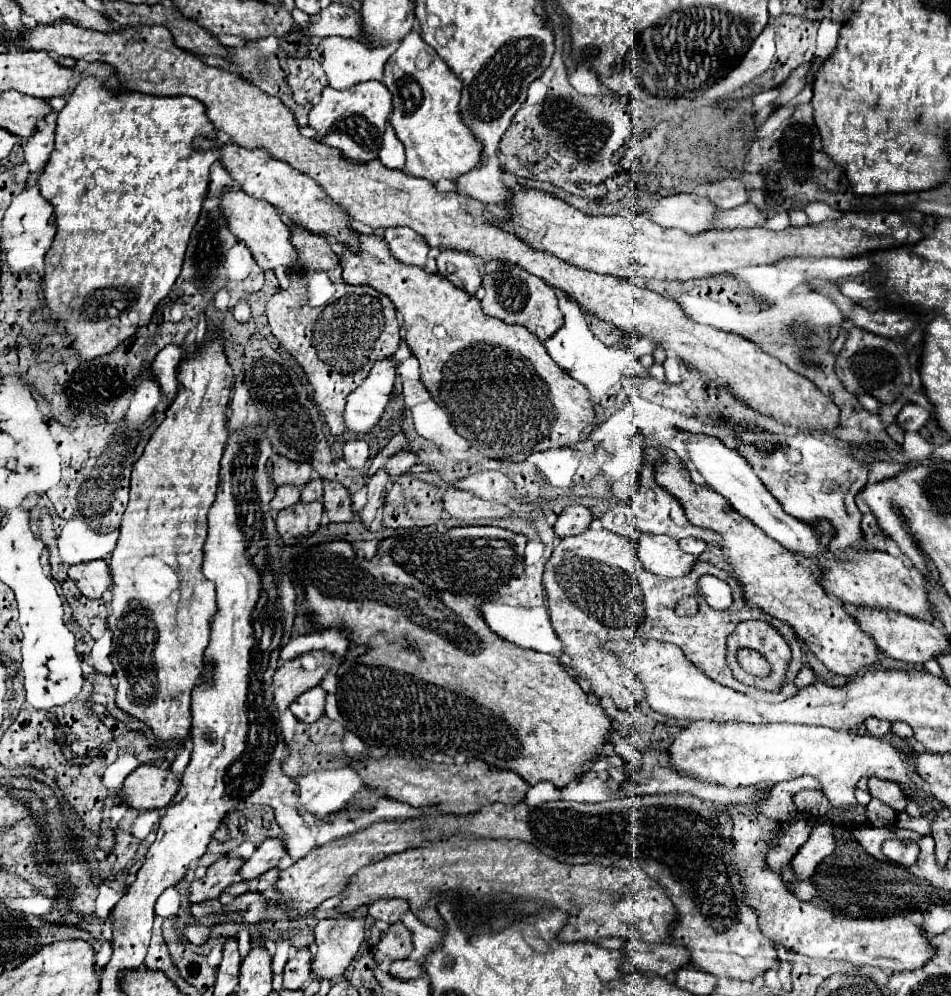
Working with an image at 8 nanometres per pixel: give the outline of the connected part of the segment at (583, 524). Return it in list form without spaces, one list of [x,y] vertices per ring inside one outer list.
[[[568,506],[558,516],[554,532],[556,532],[558,538],[578,536],[590,526],[590,522],[592,522],[592,514],[590,514],[588,508],[584,508],[584,506]]]

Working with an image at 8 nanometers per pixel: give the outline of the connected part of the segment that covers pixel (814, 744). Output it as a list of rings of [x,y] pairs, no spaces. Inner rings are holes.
[[[692,722],[690,726],[682,728],[676,740],[670,746],[670,762],[676,770],[700,778],[700,780],[710,780],[720,786],[768,786],[768,784],[778,784],[784,780],[798,778],[802,774],[814,776],[820,786],[824,796],[830,800],[832,806],[850,806],[848,812],[844,814],[828,814],[834,822],[858,822],[867,823],[866,806],[856,804],[854,790],[856,782],[862,776],[876,776],[892,782],[902,782],[910,784],[910,772],[912,762],[908,756],[902,760],[902,752],[898,752],[890,742],[874,738],[870,734],[860,736],[856,730],[846,732],[846,730],[830,730],[822,726],[798,726],[798,724],[766,724],[766,726],[746,726],[740,722],[730,722],[730,724],[716,724],[716,722]]]

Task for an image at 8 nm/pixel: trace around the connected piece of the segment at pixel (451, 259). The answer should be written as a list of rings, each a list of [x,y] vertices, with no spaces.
[[[442,250],[436,264],[438,264],[438,272],[444,278],[448,278],[456,288],[468,292],[470,296],[476,294],[476,290],[482,286],[478,264],[470,254]]]

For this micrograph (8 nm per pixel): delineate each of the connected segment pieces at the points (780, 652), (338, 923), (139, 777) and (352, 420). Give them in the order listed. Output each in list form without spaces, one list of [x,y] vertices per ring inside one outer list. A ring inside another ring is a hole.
[[[746,620],[746,622],[740,622],[736,626],[736,630],[728,636],[728,648],[726,648],[726,664],[730,666],[734,678],[742,684],[748,684],[748,686],[754,686],[758,690],[766,690],[766,692],[774,692],[782,686],[784,682],[784,676],[786,676],[786,668],[790,664],[790,648],[786,646],[786,640],[778,634],[778,630],[774,630],[768,622],[760,622],[760,620]],[[738,648],[752,648],[756,652],[760,652],[770,664],[772,664],[772,674],[766,676],[766,678],[754,678],[754,676],[746,676],[746,672],[738,666],[736,662],[736,650]]]
[[[338,914],[334,918],[324,918],[318,922],[314,936],[316,936],[318,954],[312,960],[312,972],[318,980],[336,980],[348,968],[348,960],[354,960],[362,940],[364,940],[364,920],[344,916],[344,914]]]
[[[146,764],[128,774],[118,798],[122,804],[134,810],[158,810],[172,802],[178,786],[180,782],[174,780],[170,768]]]
[[[392,356],[378,360],[370,370],[370,374],[366,376],[366,380],[348,396],[344,414],[348,430],[356,434],[366,434],[378,424],[390,400],[396,368],[398,364],[394,362]]]

